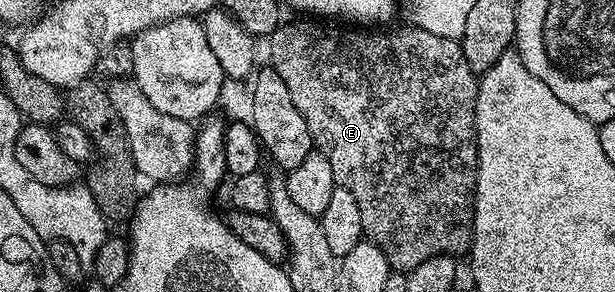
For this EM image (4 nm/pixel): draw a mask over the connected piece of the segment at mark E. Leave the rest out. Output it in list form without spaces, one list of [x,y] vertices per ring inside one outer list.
[[[298,18],[295,24],[283,23],[275,30],[273,36],[269,37],[270,44],[270,60],[269,63],[276,70],[276,74],[280,74],[280,79],[284,81],[284,86],[288,86],[288,94],[292,98],[296,110],[300,110],[300,118],[304,118],[304,122],[308,122],[308,130],[314,139],[314,146],[317,151],[324,154],[324,158],[328,158],[328,163],[332,166],[332,174],[334,175],[335,185],[344,190],[348,190],[348,194],[352,194],[352,198],[356,198],[356,206],[360,206],[360,222],[362,223],[362,231],[365,239],[369,243],[374,244],[384,254],[384,258],[390,263],[391,269],[396,272],[408,274],[412,270],[416,270],[418,266],[424,262],[428,262],[428,258],[433,256],[452,256],[461,257],[460,254],[469,253],[471,244],[474,243],[474,191],[478,185],[478,137],[474,130],[474,115],[476,114],[476,104],[478,102],[478,82],[479,77],[470,69],[468,62],[464,58],[464,50],[461,43],[457,40],[449,40],[448,38],[440,38],[436,34],[428,34],[428,30],[423,28],[415,28],[413,26],[405,26],[399,32],[386,32],[390,30],[354,30],[358,32],[341,32],[338,28],[325,28],[325,23],[315,22],[310,18]]]

